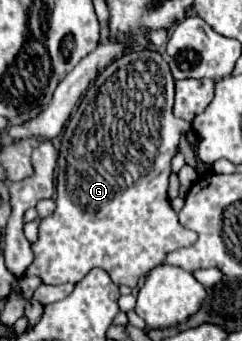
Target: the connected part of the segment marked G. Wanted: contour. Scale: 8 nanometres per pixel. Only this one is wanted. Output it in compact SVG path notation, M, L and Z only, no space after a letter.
M130 52L130 54L124 54L122 58L114 60L98 78L96 82L88 88L86 96L82 98L82 102L78 104L76 112L70 116L68 124L86 124L86 142L74 146L66 140L66 134L64 134L64 144L62 144L62 152L70 152L70 148L78 148L78 158L74 164L70 162L62 162L60 164L60 172L58 172L58 180L56 180L56 210L52 216L44 218L38 226L38 240L32 244L32 250L34 250L34 262L26 268L26 276L38 276L44 284L64 284L64 282L80 282L92 268L102 268L104 272L108 272L108 276L112 278L114 284L126 284L130 288L134 288L138 284L138 280L142 276L146 276L154 266L162 264L166 260L166 254L178 250L178 248L184 248L184 246L192 246L196 242L196 232L190 232L188 228L184 228L180 222L178 222L178 214L174 212L174 208L170 206L170 200L168 200L168 176L170 176L170 160L178 148L178 142L180 138L184 136L186 130L190 130L190 124L186 124L186 120L180 120L174 116L172 112L172 106L174 106L174 78L172 78L172 72L166 64L166 60L158 54L158 52Z

